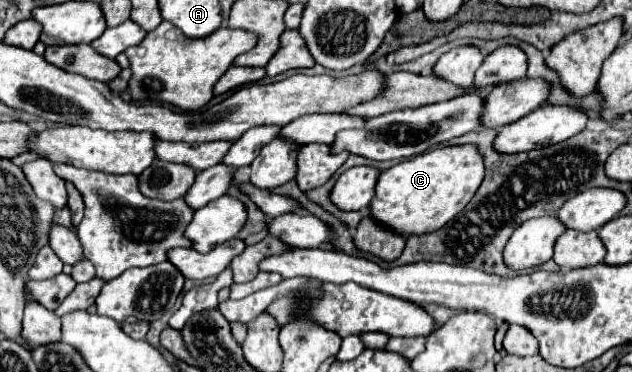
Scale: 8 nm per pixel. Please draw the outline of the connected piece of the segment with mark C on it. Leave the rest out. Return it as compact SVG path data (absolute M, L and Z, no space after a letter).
M475 144L443 146L427 150L381 172L375 198L369 206L371 216L397 234L425 234L443 228L475 196L485 178L483 154Z

